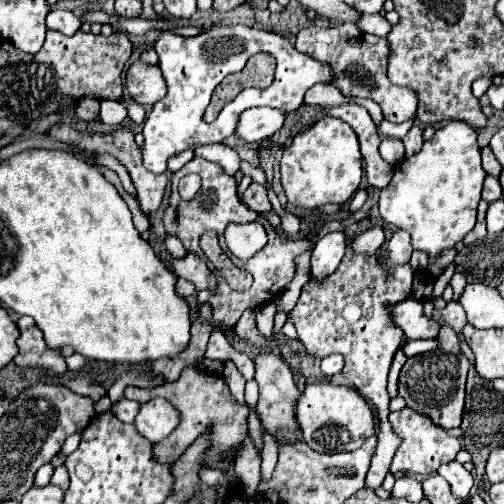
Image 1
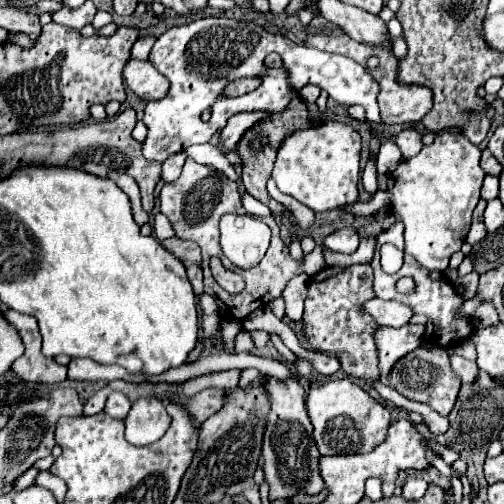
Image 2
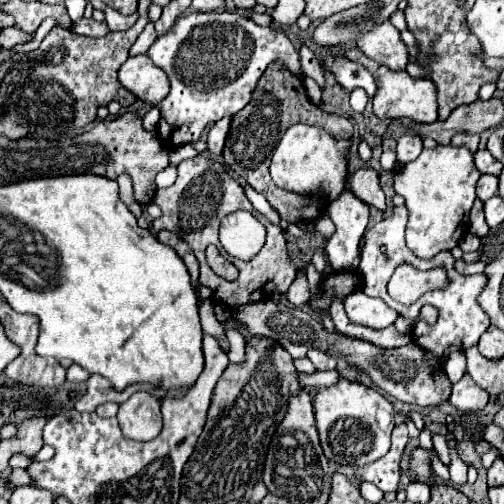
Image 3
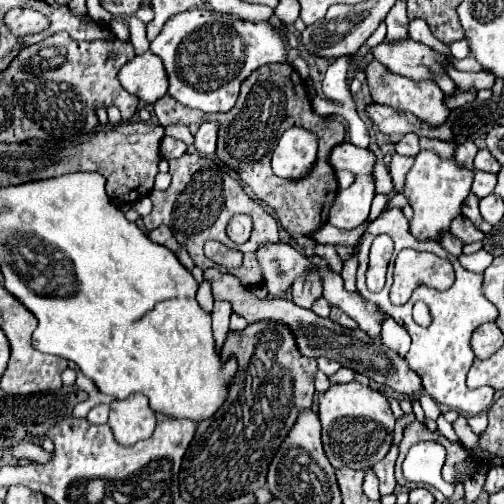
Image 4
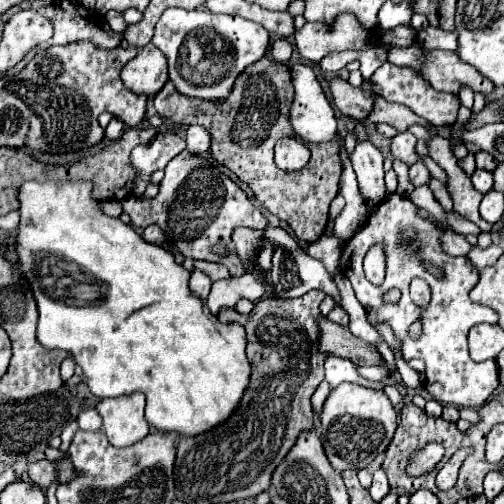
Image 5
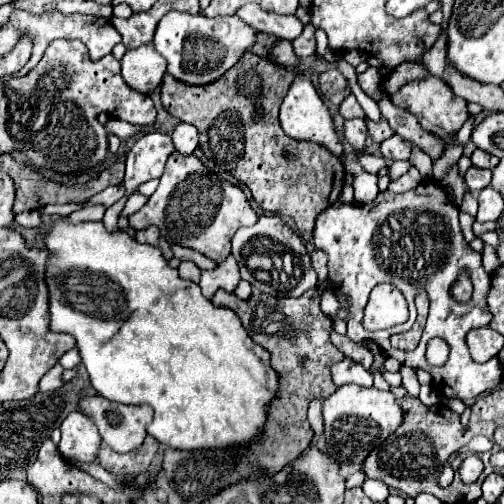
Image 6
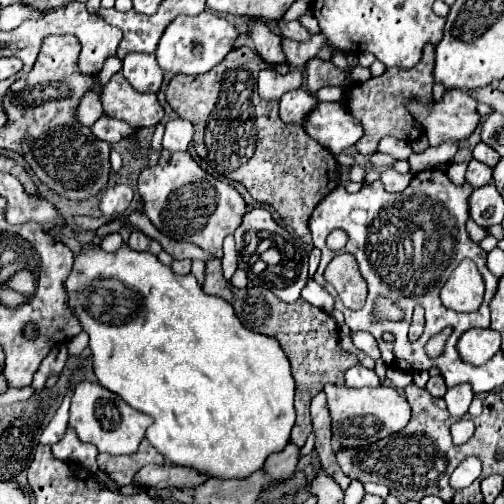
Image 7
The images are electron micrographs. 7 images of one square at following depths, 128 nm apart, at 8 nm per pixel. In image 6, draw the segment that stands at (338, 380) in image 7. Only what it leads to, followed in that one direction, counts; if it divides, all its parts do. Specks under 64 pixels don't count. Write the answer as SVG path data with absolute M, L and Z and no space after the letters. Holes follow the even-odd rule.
M316 288L304 292L300 298L276 298L270 294L260 294L250 296L248 300L240 300L236 294L228 294L226 290L216 290L212 302L232 308L240 316L242 326L252 336L252 340L256 340L256 344L264 346L272 354L272 366L280 376L280 392L276 402L272 402L264 440L256 444L256 448L228 452L164 450L162 472L170 480L172 490L188 502L208 500L212 492L218 492L236 480L244 480L244 476L252 476L252 472L260 472L260 468L276 474L286 464L302 456L312 440L306 412L302 412L302 396L312 396L312 400L328 398L336 390L330 368L332 364L344 360L344 354L330 342L332 318L320 310L320 294Z

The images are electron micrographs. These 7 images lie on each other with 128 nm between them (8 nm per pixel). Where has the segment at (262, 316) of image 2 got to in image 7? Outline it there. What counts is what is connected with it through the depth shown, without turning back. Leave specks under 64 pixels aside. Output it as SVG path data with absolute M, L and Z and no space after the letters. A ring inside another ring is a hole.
M356 364L346 372L346 386L350 388L364 388L364 386L378 386L378 384L380 378L376 376L376 372L364 368L362 364Z

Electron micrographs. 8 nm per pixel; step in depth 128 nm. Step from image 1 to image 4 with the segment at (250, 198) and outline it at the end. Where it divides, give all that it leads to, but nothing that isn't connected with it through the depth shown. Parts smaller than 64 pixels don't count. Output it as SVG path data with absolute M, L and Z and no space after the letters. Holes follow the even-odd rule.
M266 64L254 70L244 80L238 102L230 112L206 114L206 112L178 104L170 94L164 94L160 100L154 102L154 112L162 126L216 120L220 124L216 156L226 166L236 170L240 178L252 188L252 192L262 202L266 202L270 208L276 210L278 220L288 234L310 236L326 224L328 210L338 192L336 172L330 166L328 156L334 146L344 142L344 124L342 122L324 124L324 120L312 110L312 104L304 92L304 82L300 74L290 64ZM292 126L310 130L318 136L318 158L312 170L300 180L278 178L270 168L270 152L276 146L278 136L282 136L282 132Z

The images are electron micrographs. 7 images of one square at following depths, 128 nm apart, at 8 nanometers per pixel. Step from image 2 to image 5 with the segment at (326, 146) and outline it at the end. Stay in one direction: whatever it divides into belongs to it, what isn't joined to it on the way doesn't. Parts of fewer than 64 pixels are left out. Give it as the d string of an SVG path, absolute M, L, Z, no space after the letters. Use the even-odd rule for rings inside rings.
M282 138L276 142L276 158L274 160L276 160L278 168L282 168L286 172L300 170L306 166L308 158L310 158L310 152L302 140Z

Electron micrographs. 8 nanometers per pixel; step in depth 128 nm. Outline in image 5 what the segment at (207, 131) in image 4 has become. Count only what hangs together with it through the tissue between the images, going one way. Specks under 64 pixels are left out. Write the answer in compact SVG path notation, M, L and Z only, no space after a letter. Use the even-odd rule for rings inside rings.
M188 126L186 150L192 152L192 154L202 154L202 152L210 150L210 136L202 126Z

